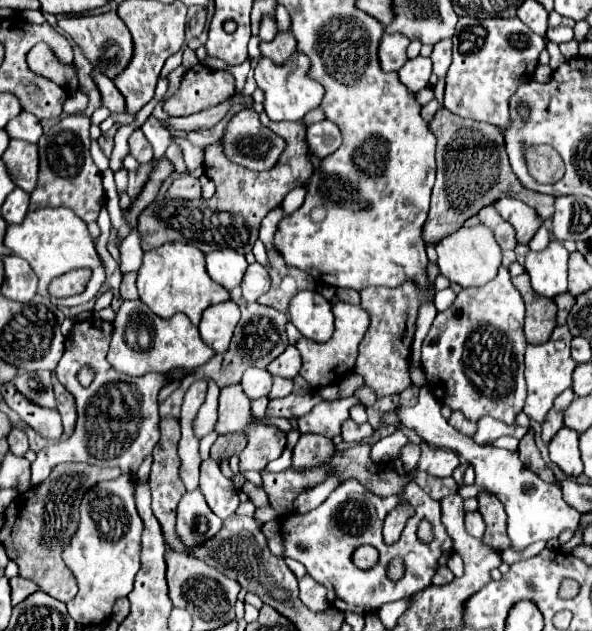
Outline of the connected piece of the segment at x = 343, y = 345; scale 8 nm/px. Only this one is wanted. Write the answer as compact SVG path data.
M337 301L332 306L332 312L334 315L334 332L333 338L329 342L317 344L309 338L301 338L297 344L297 350L301 352L301 358L303 358L301 376L309 382L311 388L321 388L325 384L331 384L335 374L353 368L355 358L357 358L357 346L359 346L361 338L365 336L365 330L369 328L369 312L363 310L361 304Z

